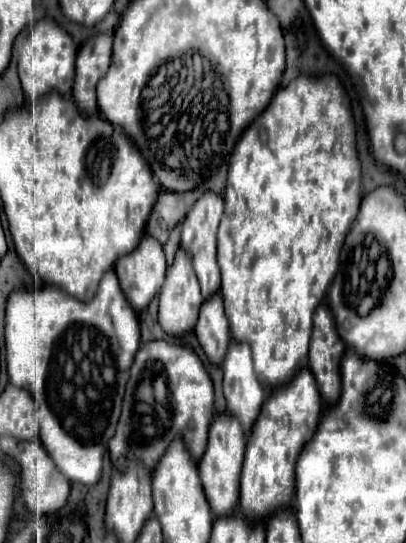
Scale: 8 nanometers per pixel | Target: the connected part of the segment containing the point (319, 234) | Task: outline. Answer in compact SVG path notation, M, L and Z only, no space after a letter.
M307 75L297 77L293 83L289 83L289 87L277 91L277 95L271 99L267 109L245 129L245 133L241 135L229 159L229 179L227 179L227 189L223 193L225 213L223 213L219 235L217 235L217 261L221 267L221 297L225 303L225 315L229 319L231 337L251 347L253 361L255 361L255 373L261 383L267 383L271 387L287 385L301 371L301 367L307 365L305 361L307 361L309 337L311 337L311 327L313 327L313 313L325 301L329 283L339 265L341 243L345 241L345 235L353 219L357 217L357 207L361 205L361 195L359 195L361 165L359 165L357 149L355 149L355 125L353 125L349 99L343 95L345 93L335 75L327 75L323 79L313 79Z

